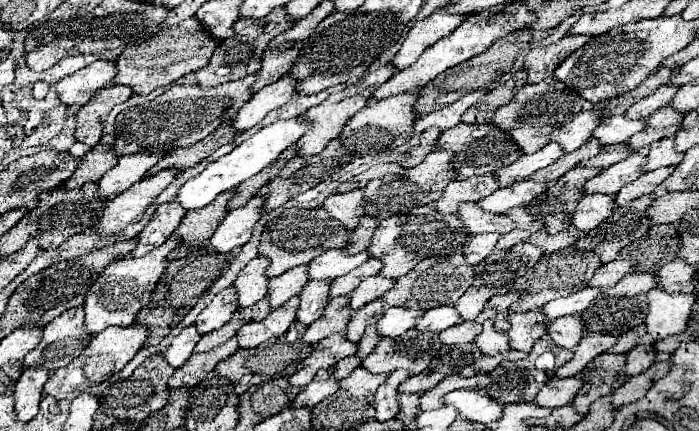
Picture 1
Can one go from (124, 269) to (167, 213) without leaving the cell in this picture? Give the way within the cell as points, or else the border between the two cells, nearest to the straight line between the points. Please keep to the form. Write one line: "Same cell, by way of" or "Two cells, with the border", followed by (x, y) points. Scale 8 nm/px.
Two cells, with the border (124, 258), (130, 259), (144, 256), (144, 254), (159, 248), (171, 237)

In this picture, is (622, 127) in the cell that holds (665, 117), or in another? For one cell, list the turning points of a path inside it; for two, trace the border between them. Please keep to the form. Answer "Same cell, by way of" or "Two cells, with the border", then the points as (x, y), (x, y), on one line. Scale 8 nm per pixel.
Two cells, with the border (623, 144), (626, 140), (628, 140), (628, 138), (630, 138), (630, 136), (636, 135), (638, 132), (643, 131), (646, 125), (643, 123), (642, 120)

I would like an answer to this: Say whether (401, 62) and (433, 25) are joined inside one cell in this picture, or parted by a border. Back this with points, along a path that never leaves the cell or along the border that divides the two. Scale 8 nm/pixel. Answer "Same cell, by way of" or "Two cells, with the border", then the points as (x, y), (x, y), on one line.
Same cell, by way of (414, 44)

